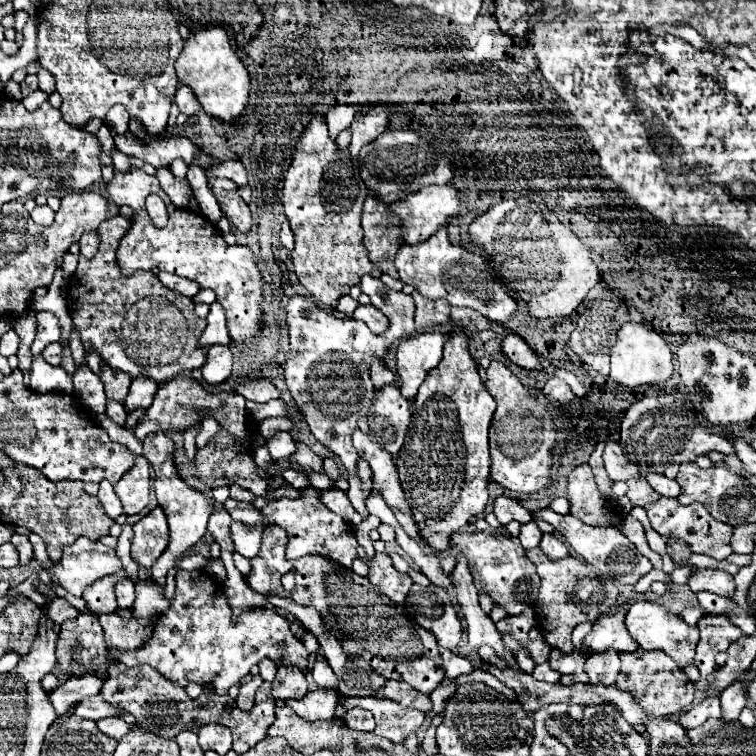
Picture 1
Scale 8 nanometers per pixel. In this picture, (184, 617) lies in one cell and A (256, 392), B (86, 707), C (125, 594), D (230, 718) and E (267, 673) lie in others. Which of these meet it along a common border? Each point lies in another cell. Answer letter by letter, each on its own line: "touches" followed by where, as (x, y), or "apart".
A: apart
B: apart
C: apart
D: touches (136, 666)
E: touches (270, 658)

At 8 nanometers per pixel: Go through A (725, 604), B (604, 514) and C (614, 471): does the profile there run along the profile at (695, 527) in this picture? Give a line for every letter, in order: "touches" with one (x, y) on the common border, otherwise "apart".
A: apart
B: apart
C: apart

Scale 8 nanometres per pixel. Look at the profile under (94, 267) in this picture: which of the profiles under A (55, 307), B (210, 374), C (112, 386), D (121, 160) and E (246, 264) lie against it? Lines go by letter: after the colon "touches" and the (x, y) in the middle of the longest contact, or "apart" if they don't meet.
A: touches (68, 311)
B: touches (204, 360)
C: touches (117, 369)
D: apart
E: touches (116, 257)

